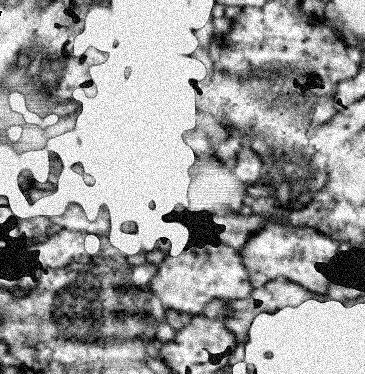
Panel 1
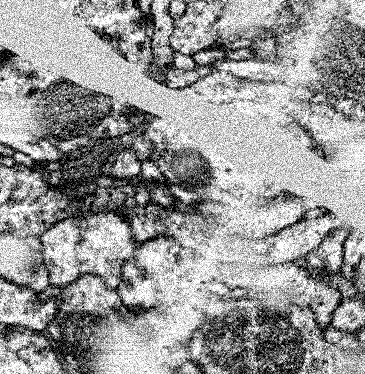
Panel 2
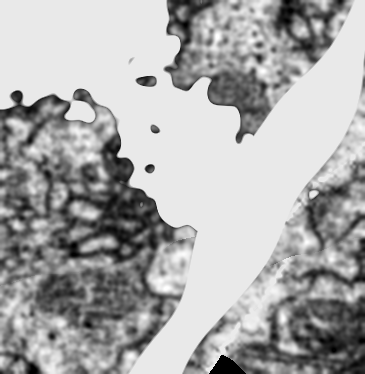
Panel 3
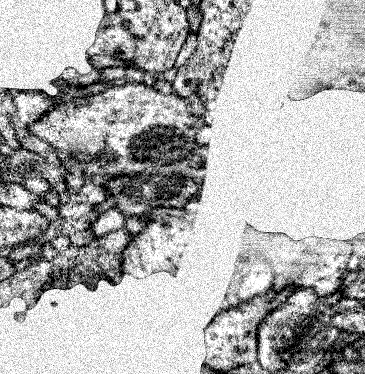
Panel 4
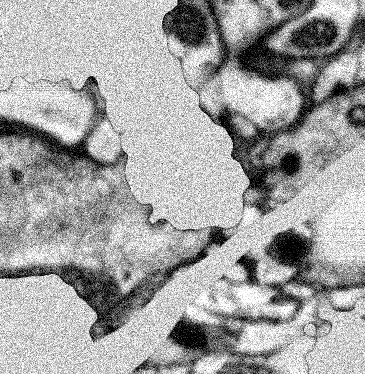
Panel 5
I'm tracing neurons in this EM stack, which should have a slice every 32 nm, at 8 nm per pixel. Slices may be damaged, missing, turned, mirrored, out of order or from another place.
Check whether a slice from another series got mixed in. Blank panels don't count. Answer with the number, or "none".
5

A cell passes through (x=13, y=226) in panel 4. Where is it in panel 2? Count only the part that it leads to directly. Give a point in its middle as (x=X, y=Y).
(x=328, y=256)

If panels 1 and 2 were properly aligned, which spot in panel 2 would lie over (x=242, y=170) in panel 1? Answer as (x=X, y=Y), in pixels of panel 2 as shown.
(x=133, y=164)

